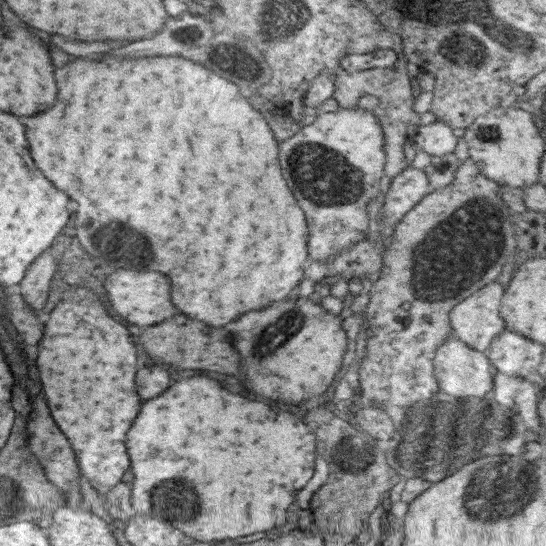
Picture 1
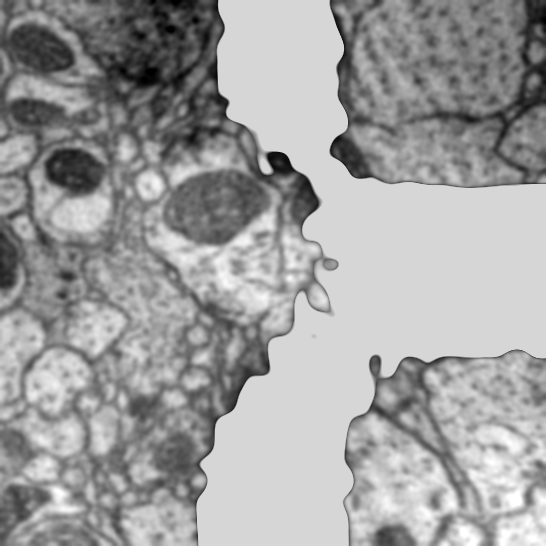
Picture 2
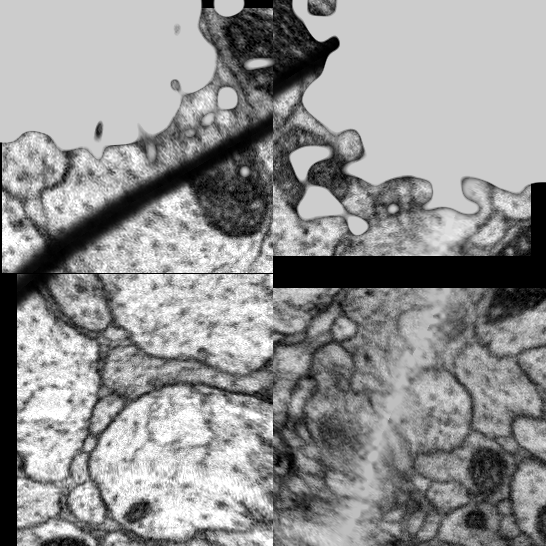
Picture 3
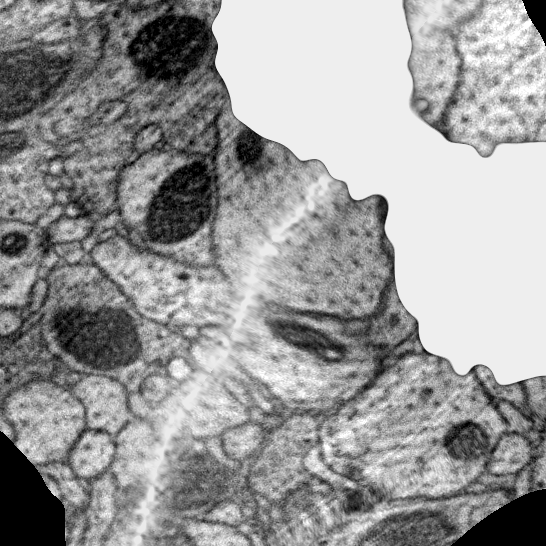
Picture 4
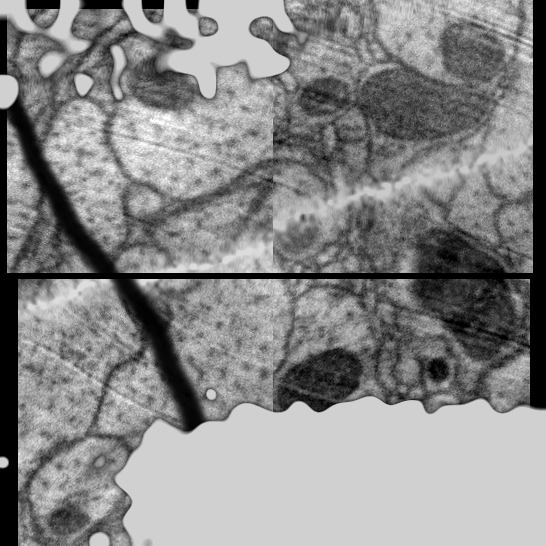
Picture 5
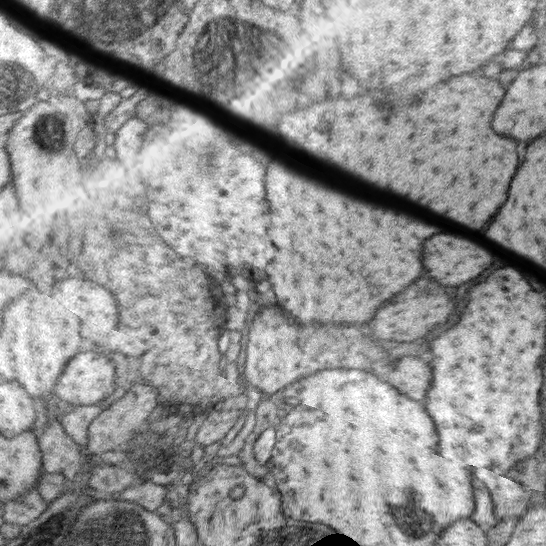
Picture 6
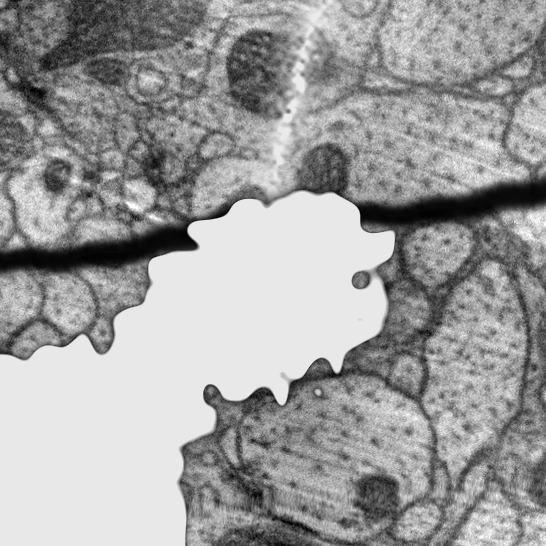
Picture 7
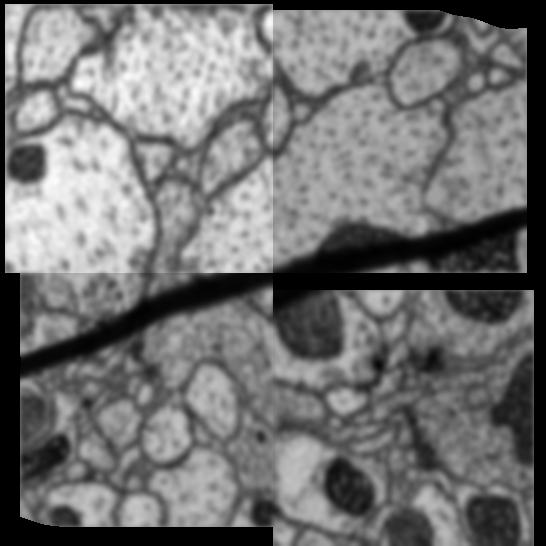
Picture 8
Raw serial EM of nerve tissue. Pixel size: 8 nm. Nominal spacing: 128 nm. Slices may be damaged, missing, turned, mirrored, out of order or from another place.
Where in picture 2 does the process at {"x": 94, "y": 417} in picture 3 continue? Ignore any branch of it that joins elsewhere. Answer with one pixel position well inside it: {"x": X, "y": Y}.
{"x": 418, "y": 421}

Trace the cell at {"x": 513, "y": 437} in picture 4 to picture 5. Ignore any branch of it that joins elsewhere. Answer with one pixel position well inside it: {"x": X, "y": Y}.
{"x": 136, "y": 46}

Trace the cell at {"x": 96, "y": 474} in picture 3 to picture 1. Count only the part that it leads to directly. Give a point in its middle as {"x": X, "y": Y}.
{"x": 210, "y": 464}

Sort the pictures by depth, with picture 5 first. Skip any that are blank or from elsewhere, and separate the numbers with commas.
5, 1, 4, 7, 6, 8, 2, 3

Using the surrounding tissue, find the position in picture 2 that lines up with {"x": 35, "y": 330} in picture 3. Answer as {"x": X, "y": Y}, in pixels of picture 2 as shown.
{"x": 492, "y": 364}

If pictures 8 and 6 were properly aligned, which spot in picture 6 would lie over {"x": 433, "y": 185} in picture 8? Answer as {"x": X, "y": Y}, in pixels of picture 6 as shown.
{"x": 387, "y": 117}

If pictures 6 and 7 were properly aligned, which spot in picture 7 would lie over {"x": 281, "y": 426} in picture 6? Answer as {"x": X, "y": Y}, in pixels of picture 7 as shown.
{"x": 248, "y": 420}

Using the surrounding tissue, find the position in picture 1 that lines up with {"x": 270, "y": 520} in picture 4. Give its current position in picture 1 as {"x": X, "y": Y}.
{"x": 380, "y": 509}

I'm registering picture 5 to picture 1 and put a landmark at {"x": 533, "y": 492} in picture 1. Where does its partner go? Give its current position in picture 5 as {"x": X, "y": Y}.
{"x": 498, "y": 37}

